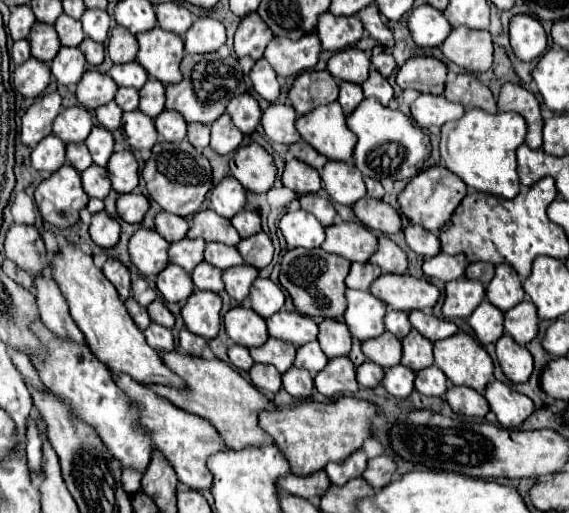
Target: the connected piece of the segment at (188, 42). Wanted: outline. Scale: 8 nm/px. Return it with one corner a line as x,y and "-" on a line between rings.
199,17
193,23
193,29
185,35
185,51
195,53
211,53
217,51
225,43
225,27
221,21
213,17

